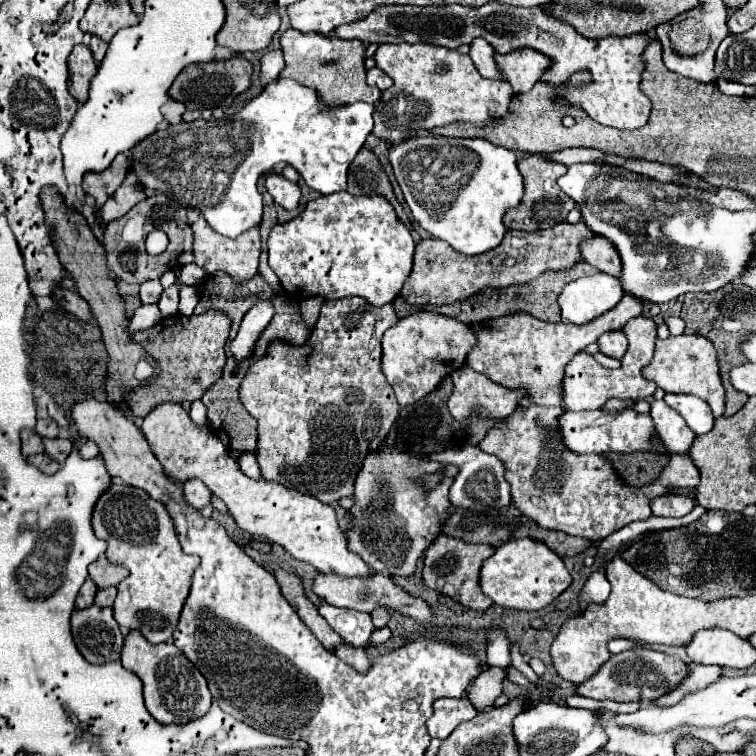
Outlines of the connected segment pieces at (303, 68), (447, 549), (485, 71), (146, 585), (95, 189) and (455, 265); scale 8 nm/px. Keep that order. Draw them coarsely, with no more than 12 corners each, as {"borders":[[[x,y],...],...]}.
{"borders":[[[288,29],[280,77],[336,107],[376,103],[364,43]],[[442,535],[424,553],[426,587],[486,611],[492,545]],[[474,39],[470,57],[482,77],[506,81],[494,49]],[[114,483],[94,533],[130,575],[118,625],[150,643],[178,625],[200,559],[166,507]],[[118,155],[100,173],[84,177],[84,191],[96,199],[96,209],[126,179],[128,159]],[[582,221],[508,231],[472,257],[446,241],[416,245],[400,295],[446,305],[582,259]]]}

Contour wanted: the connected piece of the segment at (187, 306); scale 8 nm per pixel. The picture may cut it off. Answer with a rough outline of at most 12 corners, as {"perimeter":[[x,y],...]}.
{"perimeter":[[182,285],[179,313],[191,315],[200,300],[195,287]]}

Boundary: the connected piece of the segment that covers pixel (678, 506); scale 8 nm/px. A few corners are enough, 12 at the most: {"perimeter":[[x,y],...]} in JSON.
{"perimeter":[[664,495],[652,503],[658,517],[684,517],[696,507],[692,495]]}

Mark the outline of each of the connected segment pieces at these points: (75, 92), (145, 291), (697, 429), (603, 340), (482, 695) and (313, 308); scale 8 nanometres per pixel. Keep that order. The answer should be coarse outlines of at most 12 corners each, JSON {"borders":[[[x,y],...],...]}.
{"borders":[[[86,45],[74,47],[70,95],[86,103],[90,81],[98,71]],[[146,281],[140,285],[140,301],[154,305],[160,301],[160,281]],[[668,393],[664,401],[696,435],[714,427],[700,397]],[[622,331],[604,333],[600,351],[622,359],[628,339]],[[488,667],[468,693],[484,711],[502,693],[506,671]],[[310,297],[300,303],[302,317],[314,327],[320,315],[322,297]]]}

